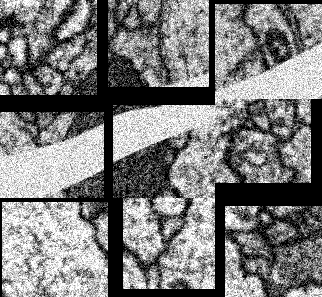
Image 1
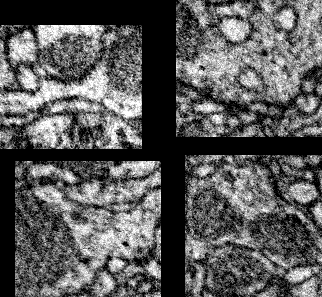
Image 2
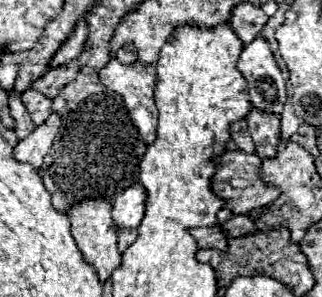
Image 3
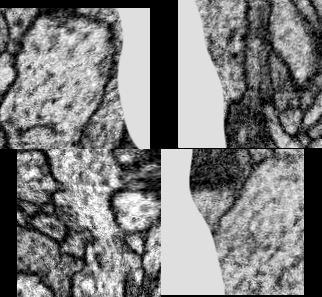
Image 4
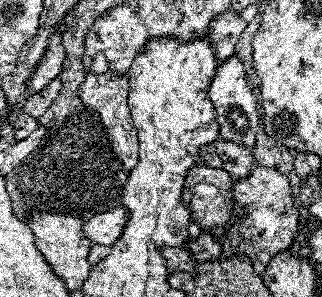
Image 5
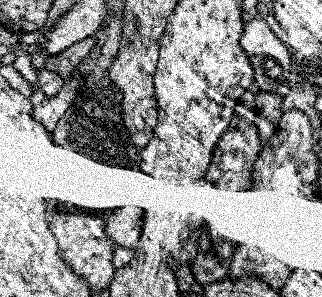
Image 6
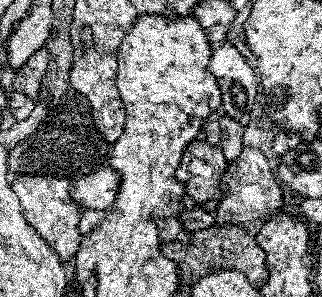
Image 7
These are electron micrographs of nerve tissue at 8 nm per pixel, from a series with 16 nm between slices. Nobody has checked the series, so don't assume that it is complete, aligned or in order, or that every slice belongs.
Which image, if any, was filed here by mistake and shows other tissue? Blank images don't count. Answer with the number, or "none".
2

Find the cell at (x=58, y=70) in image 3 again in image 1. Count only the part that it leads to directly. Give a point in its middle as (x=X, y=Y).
(x=61, y=56)

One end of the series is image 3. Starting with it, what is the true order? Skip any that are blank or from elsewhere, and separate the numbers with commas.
3, 1, 5, 7, 6, 4

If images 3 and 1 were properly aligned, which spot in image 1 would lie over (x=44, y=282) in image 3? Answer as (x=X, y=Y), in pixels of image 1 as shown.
(x=67, y=295)

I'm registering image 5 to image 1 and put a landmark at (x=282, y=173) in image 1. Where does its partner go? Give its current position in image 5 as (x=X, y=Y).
(x=233, y=208)

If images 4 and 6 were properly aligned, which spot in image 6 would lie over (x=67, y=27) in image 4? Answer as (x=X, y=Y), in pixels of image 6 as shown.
(x=206, y=0)

